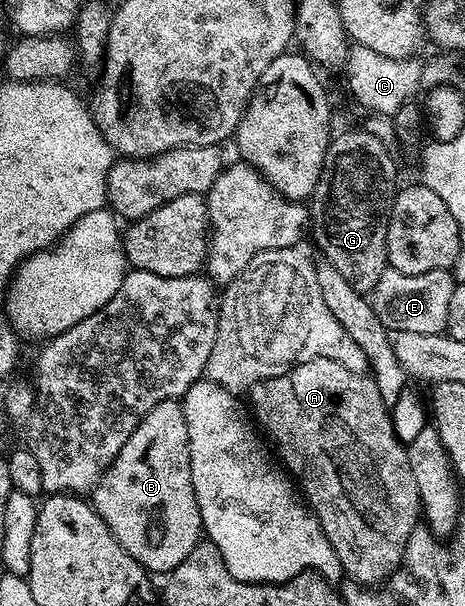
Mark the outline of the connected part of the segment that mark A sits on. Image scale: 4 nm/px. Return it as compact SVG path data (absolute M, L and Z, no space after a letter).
M319 357L280 376L256 382L248 399L253 418L276 447L277 458L291 476L300 479L299 488L338 555L341 570L364 587L374 587L391 578L403 564L405 547L422 510L407 446L396 435L395 422L376 381L369 374L342 367L336 360Z

